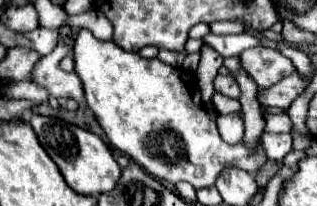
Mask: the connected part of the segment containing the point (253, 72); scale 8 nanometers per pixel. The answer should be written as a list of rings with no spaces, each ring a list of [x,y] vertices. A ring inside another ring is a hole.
[[[263,45],[245,49],[239,55],[239,61],[241,61],[241,69],[257,83],[259,89],[269,89],[277,81],[281,81],[281,77],[295,71],[293,63],[287,57]]]

